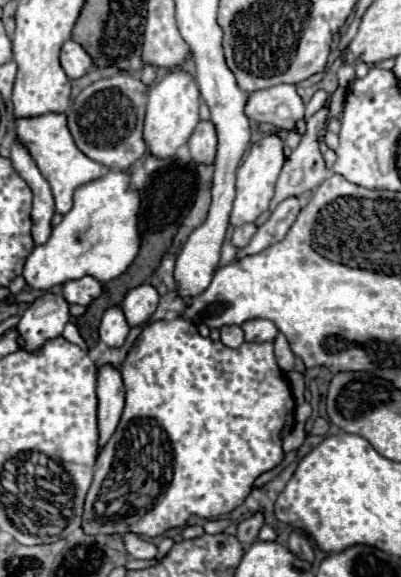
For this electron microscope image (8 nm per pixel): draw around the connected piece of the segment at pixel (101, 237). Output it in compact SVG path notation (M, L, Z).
M110 171L108 175L90 181L76 189L74 207L64 215L62 223L52 229L46 245L34 247L26 259L22 277L32 289L52 289L84 275L108 283L122 275L138 255L138 209L140 197L128 189L130 177L124 171Z

